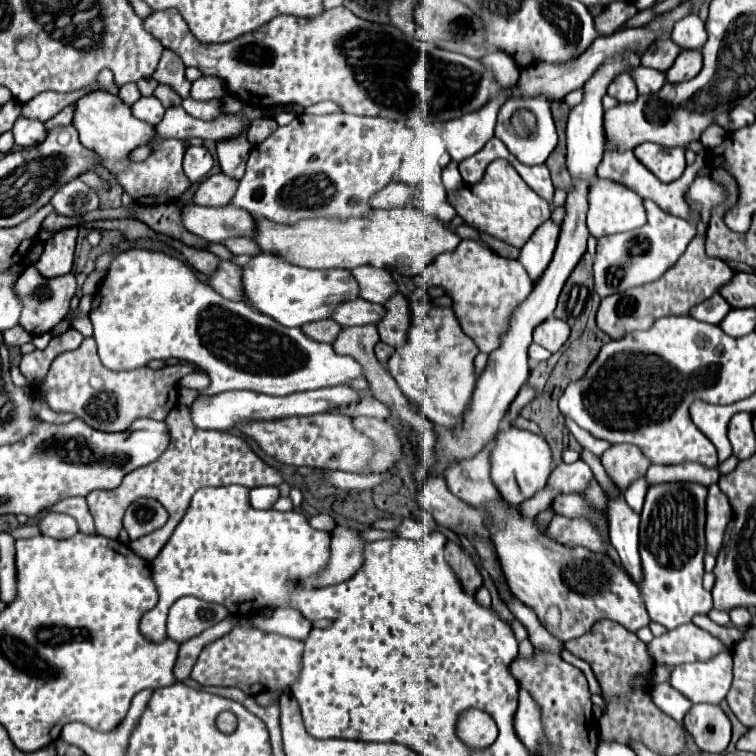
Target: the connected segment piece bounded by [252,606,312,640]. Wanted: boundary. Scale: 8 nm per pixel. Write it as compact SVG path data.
M292 606L278 608L274 612L274 616L270 616L270 620L254 616L252 624L262 628L262 630L266 630L266 632L276 632L276 634L282 634L282 636L288 636L288 638L296 638L296 640L306 640L306 636L312 630L312 624Z

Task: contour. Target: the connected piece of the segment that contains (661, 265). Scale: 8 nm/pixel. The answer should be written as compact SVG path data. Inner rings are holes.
M644 200L644 208L648 216L644 226L616 234L610 240L598 240L594 262L594 284L600 298L658 280L668 268L676 264L676 260L684 254L686 246L696 236L696 220L672 216L660 210L658 204L652 200Z

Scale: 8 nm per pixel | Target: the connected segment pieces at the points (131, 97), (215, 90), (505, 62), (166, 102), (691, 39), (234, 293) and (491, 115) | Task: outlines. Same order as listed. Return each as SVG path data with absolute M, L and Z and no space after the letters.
M128 84L128 86L122 86L122 88L120 88L118 98L120 98L122 102L126 102L128 106L132 106L132 104L140 98L140 92L138 92L136 84Z
M216 76L198 78L190 90L190 98L194 100L214 100L214 98L222 98L224 94L226 94L224 82Z
M498 52L498 54L486 54L480 58L480 62L484 62L484 66L488 66L488 70L492 70L500 82L500 86L512 86L518 76L520 76L520 70L516 68L514 60L510 56L506 56L504 52Z
M156 86L154 96L162 102L162 106L164 106L164 108L170 108L170 106L174 106L174 104L180 104L180 102L182 102L182 100L180 100L180 96L178 96L172 88L168 88L168 86Z
M696 14L684 16L680 22L674 24L670 38L686 50L696 50L702 48L706 42L706 28L704 22Z
M220 260L218 268L208 274L208 284L224 298L228 300L244 300L244 294L240 292L240 266L232 264L230 260Z
M498 94L476 114L464 114L464 118L452 118L452 122L440 124L440 136L452 160L462 162L468 156L482 150L482 146L494 136L494 124L498 108L504 104L506 94Z

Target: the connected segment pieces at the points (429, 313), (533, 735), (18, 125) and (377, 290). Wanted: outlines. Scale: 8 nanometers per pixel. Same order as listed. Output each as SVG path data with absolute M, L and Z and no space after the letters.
M422 300L410 304L410 312L412 324L406 344L396 348L392 358L386 362L386 368L398 382L404 396L418 404L434 426L454 428L470 404L470 396L476 386L474 358L480 350L472 338L462 332L452 308L442 308Z
M524 688L520 690L520 706L516 712L516 734L532 754L538 750L542 738L540 708Z
M20 116L16 122L14 122L14 128L12 128L12 134L14 134L14 142L22 148L30 148L30 146L36 146L44 140L46 136L46 128L42 122L38 120L30 120L30 118L24 118Z
M360 266L352 270L352 276L356 276L356 282L358 282L358 296L368 302L384 304L392 294L398 292L396 282L386 270L372 268L372 266Z

